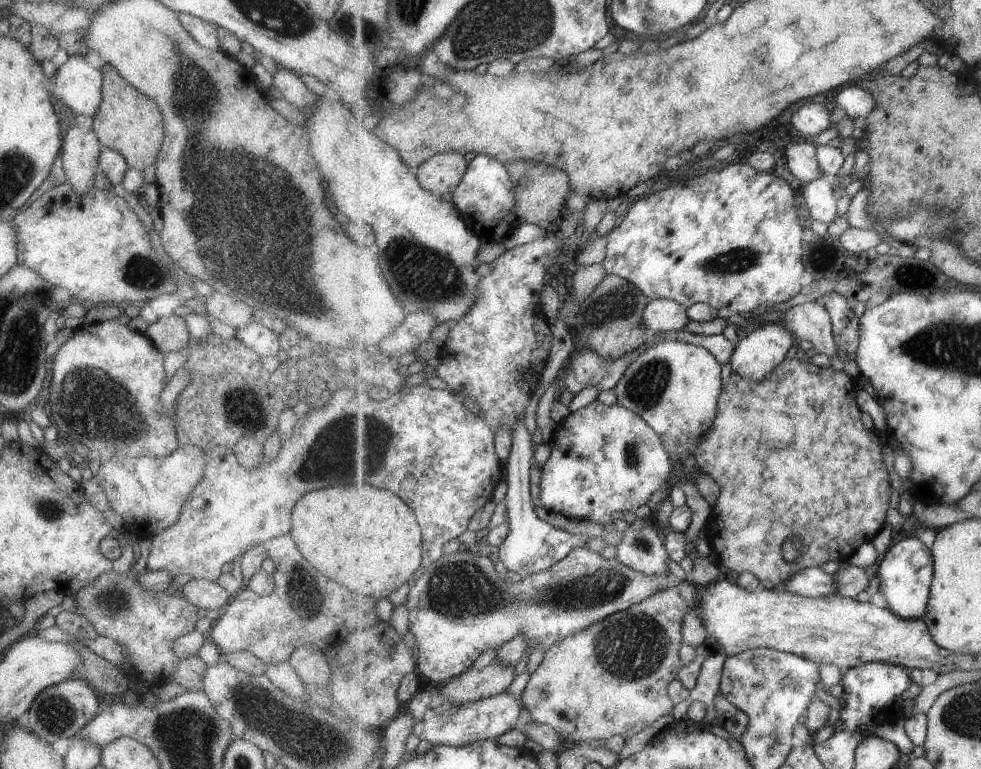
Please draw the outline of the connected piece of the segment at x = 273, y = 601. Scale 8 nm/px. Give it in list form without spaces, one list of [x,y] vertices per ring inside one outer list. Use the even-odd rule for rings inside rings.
[[[279,535],[263,546],[266,546],[267,557],[271,558],[275,565],[275,570],[271,574],[274,578],[274,589],[267,596],[257,596],[244,589],[238,590],[231,596],[220,611],[217,620],[213,621],[212,627],[206,633],[221,655],[235,651],[247,651],[266,665],[287,663],[291,653],[300,646],[312,646],[323,652],[338,655],[341,643],[351,631],[371,628],[380,621],[377,616],[377,599],[365,593],[358,595],[349,592],[338,582],[325,578],[313,566],[309,566],[309,562],[301,556],[291,535]]]

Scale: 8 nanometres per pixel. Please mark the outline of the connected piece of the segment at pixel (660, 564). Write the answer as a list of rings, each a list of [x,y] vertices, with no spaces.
[[[624,522],[622,526],[623,538],[617,545],[617,560],[644,572],[645,574],[670,574],[669,550],[665,548],[662,532],[647,523],[645,528],[637,530]]]

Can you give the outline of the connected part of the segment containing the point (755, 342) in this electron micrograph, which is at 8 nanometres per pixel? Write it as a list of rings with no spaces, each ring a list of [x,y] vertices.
[[[765,322],[760,328],[743,336],[733,350],[730,364],[737,374],[743,374],[745,378],[763,380],[771,370],[779,368],[785,362],[787,352],[791,350],[791,347],[797,346],[797,342],[798,339],[783,324]]]

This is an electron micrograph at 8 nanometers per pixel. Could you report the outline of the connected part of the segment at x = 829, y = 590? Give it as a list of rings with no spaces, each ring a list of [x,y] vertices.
[[[810,567],[793,574],[785,584],[785,590],[806,597],[821,597],[838,594],[837,580],[833,574],[827,574],[823,568]]]

